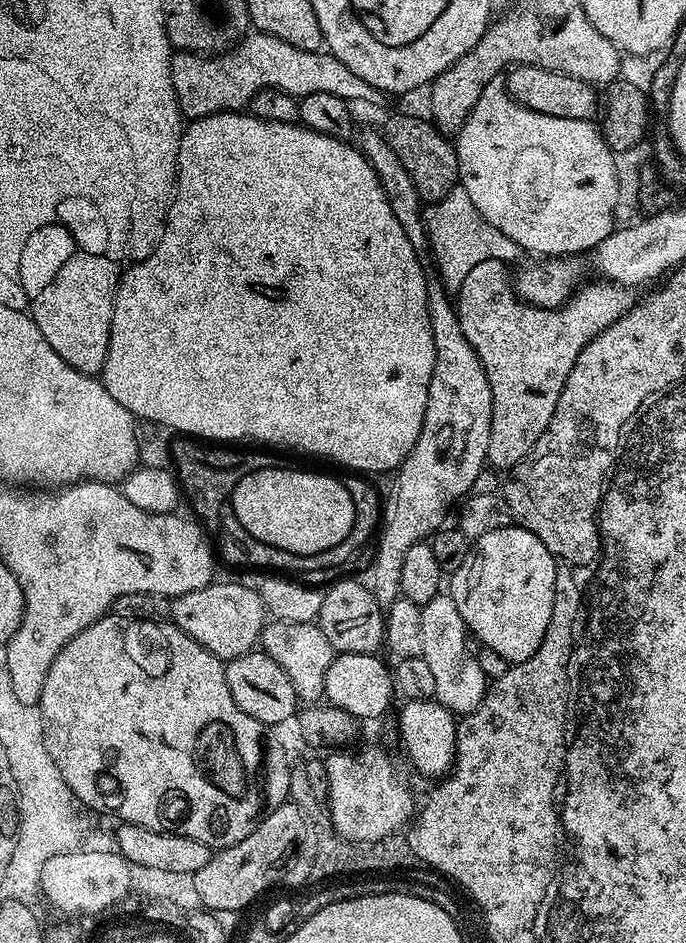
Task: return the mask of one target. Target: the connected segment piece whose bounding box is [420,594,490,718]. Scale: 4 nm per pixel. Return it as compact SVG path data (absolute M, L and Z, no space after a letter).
M447 594L438 595L426 602L420 613L422 657L430 666L434 678L434 699L449 708L457 717L468 716L478 710L490 681L482 674L482 666L478 666L476 658L466 650L466 640L470 633L462 622L462 614L458 614L458 606L454 606L451 596Z

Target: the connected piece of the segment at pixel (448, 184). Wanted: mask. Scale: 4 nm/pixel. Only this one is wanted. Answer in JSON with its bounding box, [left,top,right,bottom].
[382,116,460,201]

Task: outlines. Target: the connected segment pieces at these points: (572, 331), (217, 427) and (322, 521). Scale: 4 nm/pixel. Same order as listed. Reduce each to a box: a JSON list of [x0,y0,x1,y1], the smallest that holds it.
[[458,258,634,470],[102,111,434,474],[232,468,354,556]]

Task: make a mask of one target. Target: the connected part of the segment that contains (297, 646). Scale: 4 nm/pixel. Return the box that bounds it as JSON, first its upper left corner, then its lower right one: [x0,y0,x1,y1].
[259,620,334,706]

